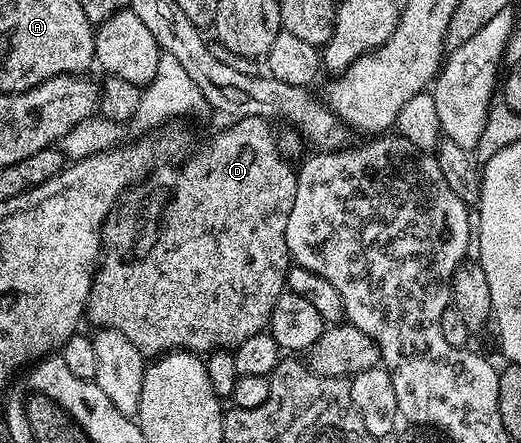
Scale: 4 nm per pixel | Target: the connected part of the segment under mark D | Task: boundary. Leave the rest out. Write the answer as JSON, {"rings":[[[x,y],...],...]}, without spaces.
{"rings":[[[268,118],[236,119],[226,130],[219,131],[202,150],[194,149],[178,165],[182,165],[178,170],[165,168],[154,173],[151,178],[153,183],[150,186],[142,185],[142,190],[130,200],[129,207],[126,210],[118,209],[108,219],[103,230],[103,253],[93,276],[87,303],[87,318],[94,322],[94,327],[123,332],[123,336],[127,336],[127,340],[131,340],[131,344],[135,344],[135,348],[146,356],[160,356],[175,350],[205,356],[214,350],[235,348],[243,344],[247,336],[255,336],[268,327],[277,298],[287,290],[287,271],[291,265],[287,248],[287,216],[291,216],[291,208],[295,208],[297,191],[297,170],[291,163],[285,162],[289,160],[279,145],[278,135],[273,135],[269,126],[272,125]]]}

